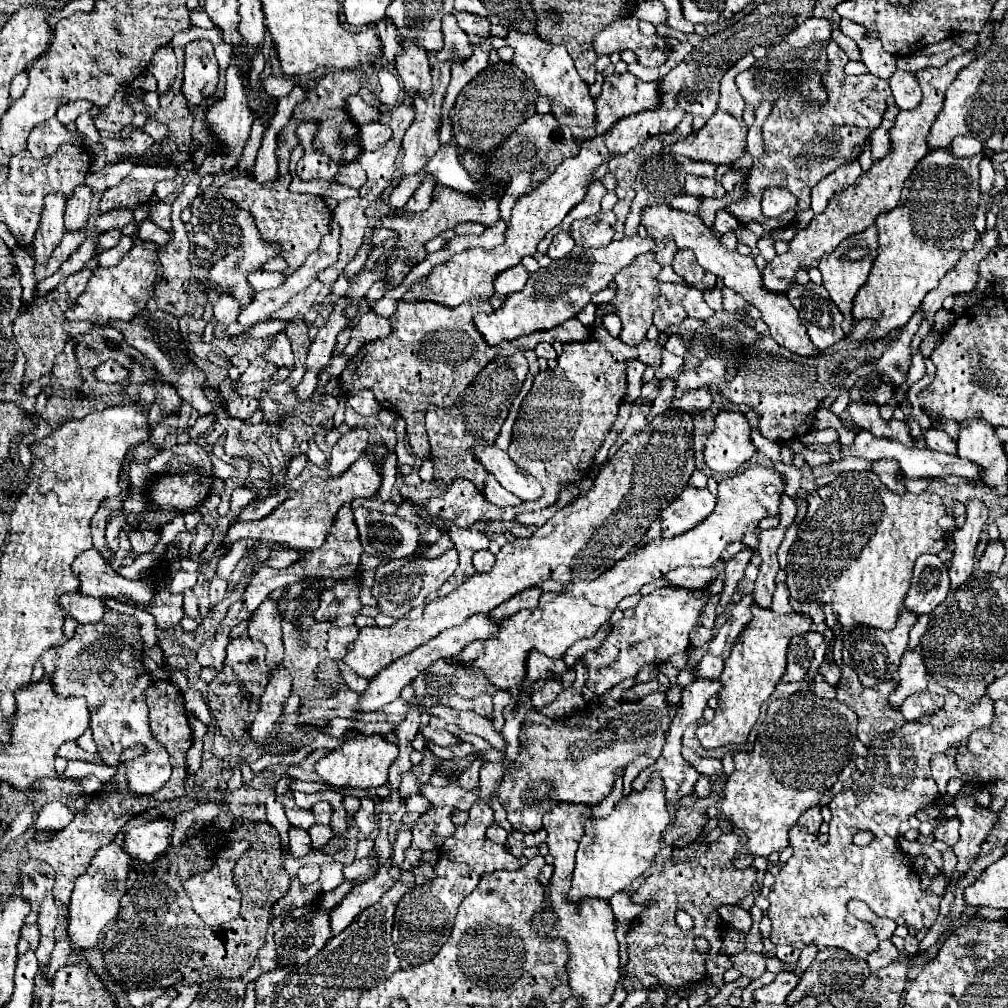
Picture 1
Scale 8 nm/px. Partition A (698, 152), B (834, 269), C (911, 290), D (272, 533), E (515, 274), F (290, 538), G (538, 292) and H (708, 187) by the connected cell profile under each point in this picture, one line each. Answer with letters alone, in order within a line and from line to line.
A
B
C
D F
E
G
H

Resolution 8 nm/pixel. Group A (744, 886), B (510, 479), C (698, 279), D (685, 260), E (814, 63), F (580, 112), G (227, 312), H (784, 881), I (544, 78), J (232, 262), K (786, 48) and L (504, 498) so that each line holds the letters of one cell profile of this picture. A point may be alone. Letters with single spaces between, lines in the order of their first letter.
A
B
C D
E K
F I
G
H
J
L

